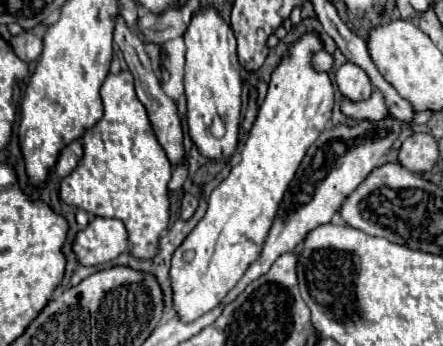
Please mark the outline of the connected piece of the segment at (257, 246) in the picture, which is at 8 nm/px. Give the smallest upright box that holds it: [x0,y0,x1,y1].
[170,31,334,323]

